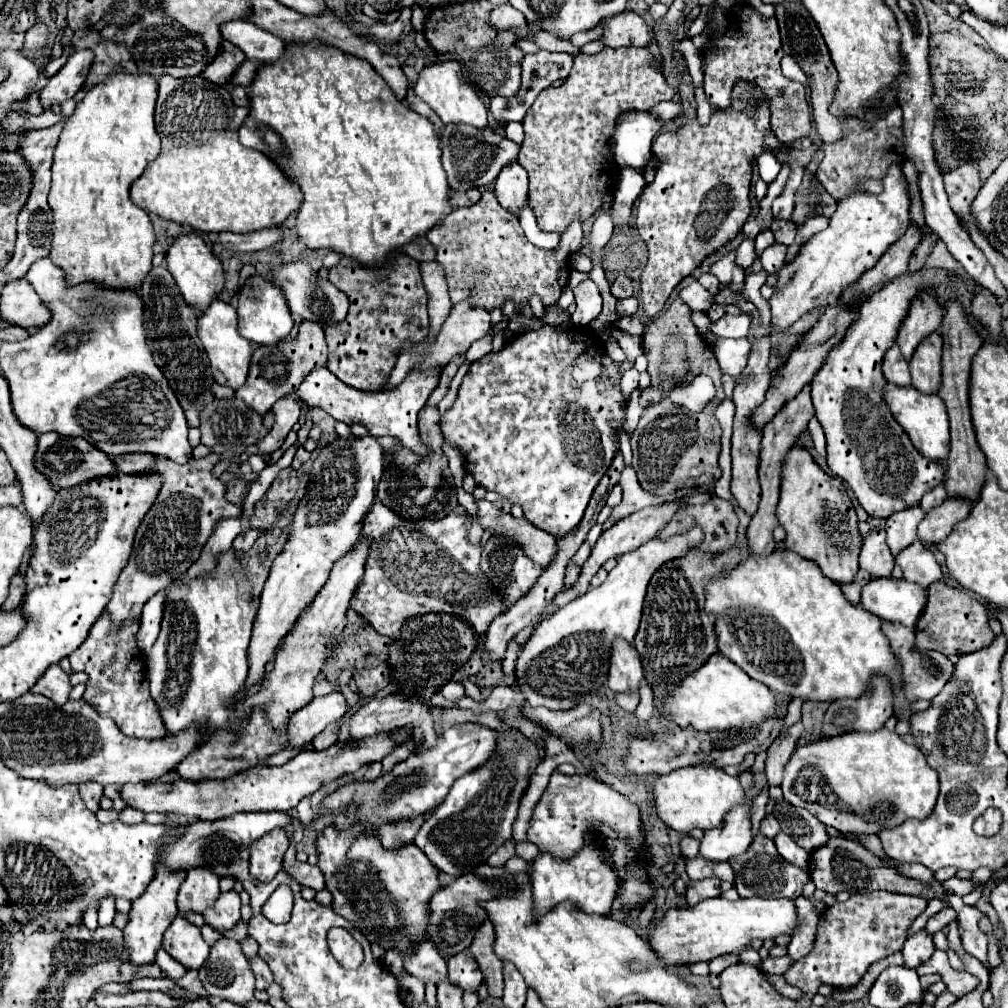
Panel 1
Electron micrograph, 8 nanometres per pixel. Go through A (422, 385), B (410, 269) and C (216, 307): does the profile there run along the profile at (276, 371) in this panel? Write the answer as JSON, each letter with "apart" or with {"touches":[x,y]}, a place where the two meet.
{"A":{"touches":[308,374]},"B":{"touches":[328,354]},"C":{"touches":[248,370]}}

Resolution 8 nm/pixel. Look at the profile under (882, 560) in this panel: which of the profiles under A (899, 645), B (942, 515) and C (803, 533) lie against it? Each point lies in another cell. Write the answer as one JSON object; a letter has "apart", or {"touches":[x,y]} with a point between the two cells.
{"A":"apart","B":"apart","C":{"touches":[859,553]}}

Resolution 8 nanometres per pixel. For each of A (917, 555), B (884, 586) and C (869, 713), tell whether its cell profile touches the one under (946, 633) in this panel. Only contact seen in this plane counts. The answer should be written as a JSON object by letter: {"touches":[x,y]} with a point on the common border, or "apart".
{"A":{"touches":[935,582]},"B":{"touches":[922,610]},"C":"apart"}

